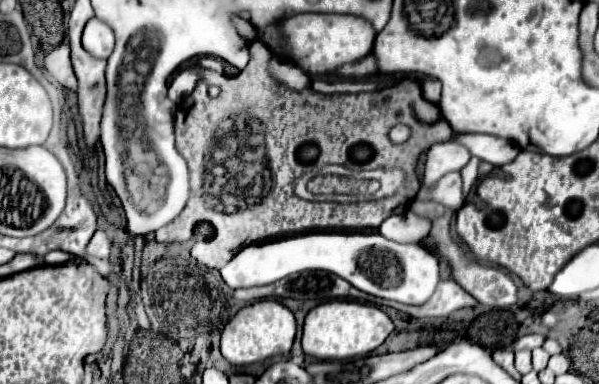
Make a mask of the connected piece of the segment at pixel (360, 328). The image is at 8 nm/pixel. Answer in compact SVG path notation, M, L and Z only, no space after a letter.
M328 301L314 307L306 315L302 349L306 355L322 361L366 357L376 347L380 347L392 331L394 331L394 323L376 305L358 303L358 301Z

